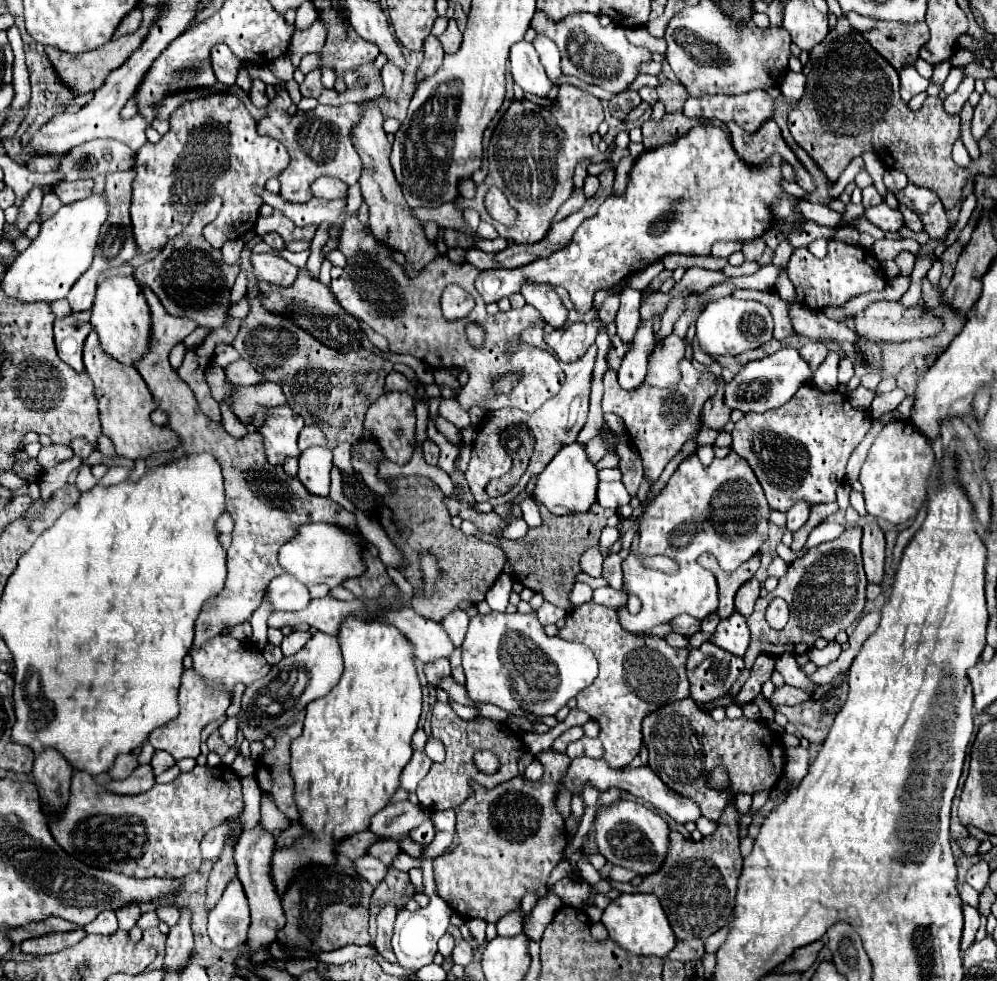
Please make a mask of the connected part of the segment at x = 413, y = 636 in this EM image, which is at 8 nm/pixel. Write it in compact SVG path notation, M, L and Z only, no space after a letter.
M399 607L387 611L385 615L379 615L379 619L389 621L399 631L403 631L407 639L415 645L415 657L425 663L437 659L449 659L451 653L457 649L441 623L433 623L431 619L417 615L411 607Z

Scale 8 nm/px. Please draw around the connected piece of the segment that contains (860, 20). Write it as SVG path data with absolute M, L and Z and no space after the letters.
M847 13L847 19L849 19L851 27L857 29L857 31L861 31L861 33L871 31L871 29L875 27L875 23L877 23L877 19L873 19L873 17L863 17L863 15L859 15L859 13Z

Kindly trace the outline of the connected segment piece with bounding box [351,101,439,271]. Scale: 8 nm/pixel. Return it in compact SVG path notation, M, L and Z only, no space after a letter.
M363 101L363 103L359 103L359 109L361 109L361 121L357 123L357 127L351 133L351 143L363 161L363 173L361 173L359 185L361 185L363 201L369 207L369 223L373 227L373 233L379 239L385 239L385 243L389 243L389 247L407 255L407 263L405 263L407 271L409 271L409 267L413 271L419 271L421 267L425 267L425 263L439 257L437 245L425 237L421 221L417 217L413 217L411 207L407 205L407 201L401 193L401 187L395 179L395 173L389 163L391 143L383 131L383 115L381 115L377 101Z

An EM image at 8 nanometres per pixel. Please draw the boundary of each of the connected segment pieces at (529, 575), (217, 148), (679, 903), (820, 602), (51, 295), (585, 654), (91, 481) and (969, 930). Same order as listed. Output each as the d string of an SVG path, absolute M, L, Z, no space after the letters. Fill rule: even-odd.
M447 499L447 507L449 507L449 513L451 515L459 515L461 519L471 519L477 527L488 534L493 535L496 539L499 540L502 545L502 549L517 549L513 551L511 557L507 557L507 561L511 563L513 567L513 575L515 579L535 591L535 593L543 593L543 597L551 603L557 603L559 607L563 607L567 613L571 613L575 607L571 605L569 601L569 593L575 585L575 579L577 575L581 573L581 565L579 565L579 557L581 553L587 549L587 547L593 547L599 543L599 535L601 535L601 529L607 525L607 519L613 515L613 511L609 509L603 509L601 505L593 503L591 509L587 513L573 513L569 517L557 517L553 515L545 505L537 503L539 511L541 511L541 519L543 523L539 527L533 527L529 529L524 538L520 540L508 540L502 536L503 530L501 529L501 517L491 511L491 513L477 513L475 509L471 507L465 507L461 505L459 501L455 499ZM530 540L535 540L535 555L529 553ZM563 541L563 545L561 545Z
M217 91L193 101L179 105L169 119L169 131L159 143L145 143L135 153L135 181L133 181L133 203L131 221L139 251L153 251L165 247L165 243L177 237L191 221L197 205L205 203L209 197L219 195L223 199L223 211L215 221L205 225L203 237L213 245L221 247L229 239L239 239L243 233L255 227L263 199L255 193L255 187L263 187L271 177L277 177L289 165L289 153L273 137L261 137L255 129L255 119L235 93Z
M731 801L725 813L719 817L719 827L715 835L703 837L701 843L685 839L679 831L669 829L669 849L663 865L655 873L643 877L639 891L659 897L677 939L705 939L727 923L727 917L735 907L737 881L743 867L737 829L739 817L741 815L733 809Z
M849 527L839 539L811 547L803 559L797 559L789 565L787 575L779 579L779 585L773 593L757 599L755 611L747 619L751 629L751 645L743 655L745 667L751 669L759 653L799 655L809 651L819 637L825 637L827 641L835 639L839 631L847 629L861 615L865 605L865 585L867 577L861 561L861 527ZM775 597L783 597L789 605L789 623L781 631L771 629L765 621L765 609Z
M93 193L81 201L63 205L55 215L41 223L41 231L31 245L19 253L13 265L7 269L1 287L9 297L21 301L55 301L63 299L73 283L89 269L93 251L97 247L99 229L109 215L109 201L105 193Z
M535 611L531 613L489 613L475 615L469 623L469 631L463 641L463 671L465 671L465 689L469 697L477 703L493 703L505 711L523 709L535 715L555 715L569 699L577 697L579 691L589 687L597 673L599 663L593 651L581 643L571 643L561 637L547 637L543 625L539 623Z
M83 463L81 469L79 469L79 475L77 475L77 487L79 487L79 491L85 491L85 489L93 487L95 483L97 483L97 481L95 481L95 477L93 477L93 473L91 473L91 465Z
M963 905L963 917L965 917L965 927L963 927L963 939L961 939L961 951L965 951L979 929L979 911L971 905Z

